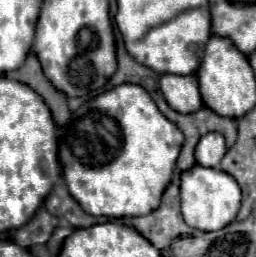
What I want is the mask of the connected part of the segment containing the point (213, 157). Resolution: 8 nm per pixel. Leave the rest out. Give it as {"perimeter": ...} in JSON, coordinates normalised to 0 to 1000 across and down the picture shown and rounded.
{"perimeter":[[[805,518],[766,564],[766,626],[797,650],[852,650],[883,595],[883,556],[859,518]]]}

